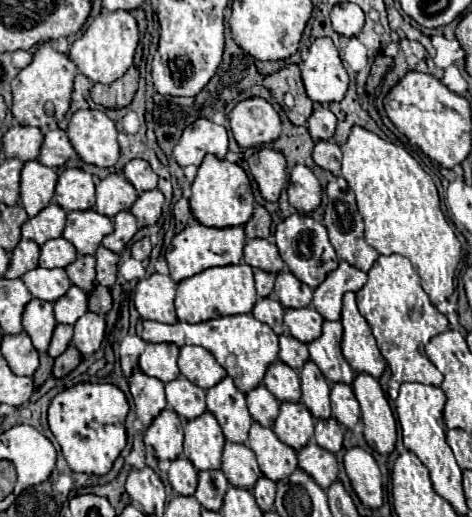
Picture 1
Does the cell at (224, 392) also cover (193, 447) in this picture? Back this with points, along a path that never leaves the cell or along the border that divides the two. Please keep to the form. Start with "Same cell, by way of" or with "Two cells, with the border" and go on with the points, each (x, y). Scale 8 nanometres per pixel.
Two cells, with the border (207, 411), (210, 412), (210, 414), (214, 416), (214, 418), (218, 421), (219, 427), (222, 429), (224, 438), (227, 441)

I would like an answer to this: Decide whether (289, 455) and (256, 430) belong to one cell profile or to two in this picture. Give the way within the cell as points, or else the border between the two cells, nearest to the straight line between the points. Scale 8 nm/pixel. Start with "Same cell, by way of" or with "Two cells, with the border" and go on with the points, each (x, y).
Same cell, by way of (271, 441)

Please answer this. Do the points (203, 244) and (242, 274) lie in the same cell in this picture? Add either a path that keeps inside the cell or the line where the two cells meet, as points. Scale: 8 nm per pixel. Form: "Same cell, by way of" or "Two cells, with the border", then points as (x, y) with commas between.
Two cells, with the border (177, 285), (182, 280), (190, 279), (192, 276), (200, 274), (200, 272), (205, 272), (208, 268), (226, 267), (243, 263)

